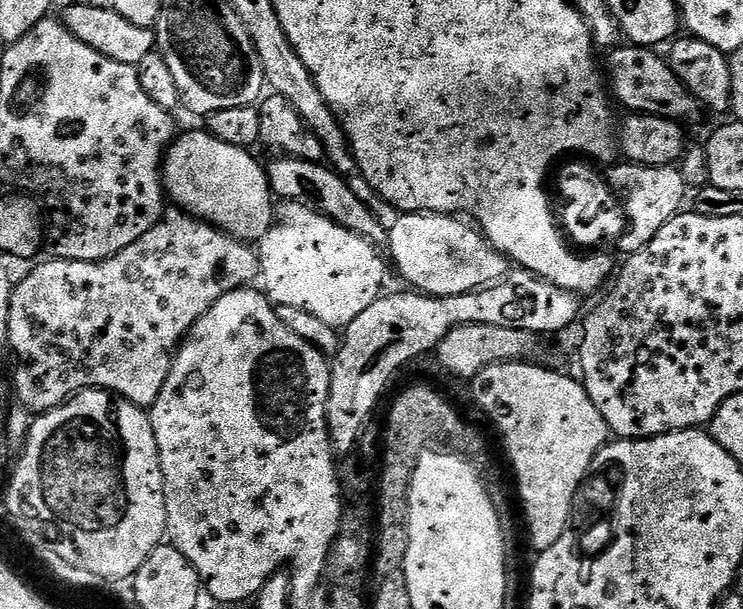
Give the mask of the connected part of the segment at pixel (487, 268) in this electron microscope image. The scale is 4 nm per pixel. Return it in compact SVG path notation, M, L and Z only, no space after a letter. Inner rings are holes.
M437 212L400 214L394 228L388 230L386 252L390 260L392 255L401 278L408 283L405 285L425 296L479 292L489 284L503 281L510 269L508 257L495 248L475 223L465 222L459 215L443 216Z

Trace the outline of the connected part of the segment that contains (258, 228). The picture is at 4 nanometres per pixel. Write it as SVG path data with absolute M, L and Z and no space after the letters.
M206 130L177 135L162 161L167 199L173 200L179 211L219 228L227 236L259 242L273 226L274 197L265 165L252 155L249 149L230 146Z

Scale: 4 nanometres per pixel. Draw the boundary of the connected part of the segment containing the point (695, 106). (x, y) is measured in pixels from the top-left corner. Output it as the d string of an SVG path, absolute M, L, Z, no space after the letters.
M635 46L611 49L607 53L608 68L606 64L606 80L610 85L611 99L617 105L620 103L622 107L628 108L624 110L638 116L661 116L677 122L698 119L700 112L702 113L700 101L694 98L694 94L690 94L678 74L670 70L667 59L658 53L659 51L651 48Z

